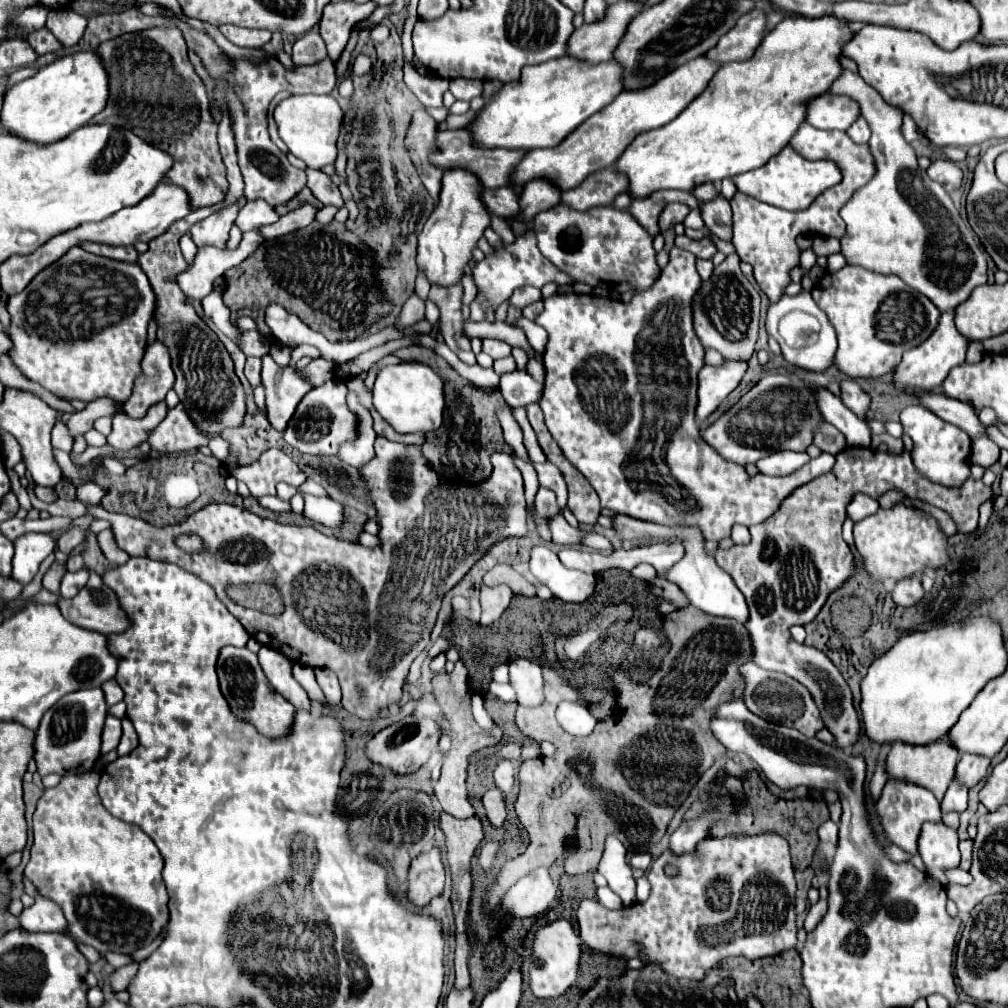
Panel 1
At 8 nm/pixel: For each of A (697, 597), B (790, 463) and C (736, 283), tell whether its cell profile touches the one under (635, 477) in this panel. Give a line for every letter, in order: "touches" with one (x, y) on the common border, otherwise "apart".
A: touches (690, 525)
B: touches (786, 474)
C: touches (691, 316)

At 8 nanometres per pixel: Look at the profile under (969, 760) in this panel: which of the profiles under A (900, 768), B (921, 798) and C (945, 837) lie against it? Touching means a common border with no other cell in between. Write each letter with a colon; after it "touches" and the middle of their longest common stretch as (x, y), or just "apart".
A: touches (956, 764)
B: apart
C: apart

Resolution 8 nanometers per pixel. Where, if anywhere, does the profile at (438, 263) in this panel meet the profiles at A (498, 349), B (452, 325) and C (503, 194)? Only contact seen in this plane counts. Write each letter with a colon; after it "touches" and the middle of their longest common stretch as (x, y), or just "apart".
A: apart
B: touches (445, 286)
C: touches (484, 202)

